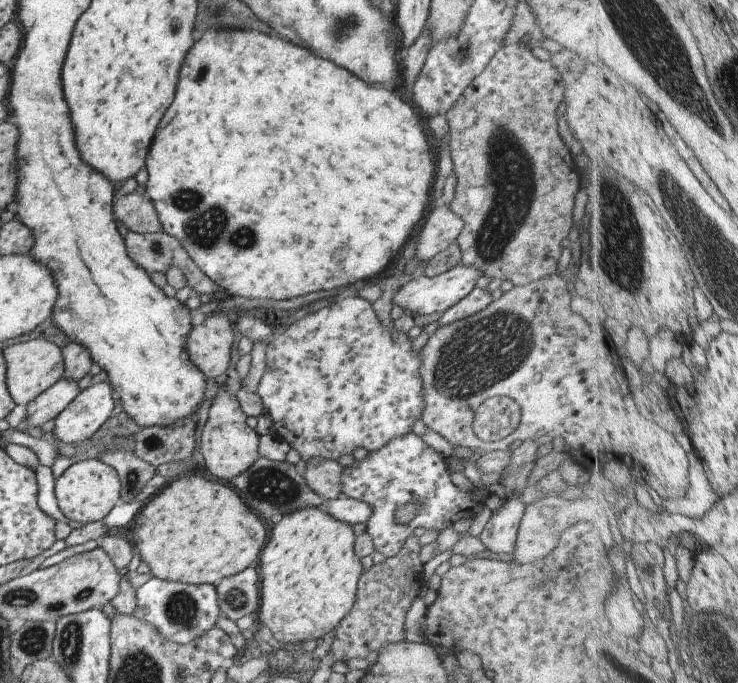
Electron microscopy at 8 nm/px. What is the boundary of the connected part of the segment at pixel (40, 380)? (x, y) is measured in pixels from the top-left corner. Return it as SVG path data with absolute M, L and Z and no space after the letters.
M36 338L19 344L12 344L2 350L6 360L6 386L14 404L28 404L34 398L54 386L64 374L64 355L54 342Z

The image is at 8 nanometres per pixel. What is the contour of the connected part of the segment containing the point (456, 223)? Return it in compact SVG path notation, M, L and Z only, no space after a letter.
M439 203L424 223L419 234L419 242L416 243L414 257L421 263L428 261L455 242L462 228L462 218L458 218L449 205Z

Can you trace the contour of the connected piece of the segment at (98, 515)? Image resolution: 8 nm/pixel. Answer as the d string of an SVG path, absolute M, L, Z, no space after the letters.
M97 458L76 462L55 480L58 508L64 516L79 523L93 523L103 518L121 503L121 482L118 473Z

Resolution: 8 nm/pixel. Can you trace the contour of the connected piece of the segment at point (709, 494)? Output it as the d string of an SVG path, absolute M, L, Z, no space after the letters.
M696 450L690 453L690 462L692 462L692 488L688 492L688 496L680 497L680 500L670 498L662 504L662 510L668 514L682 514L690 518L702 518L706 516L718 502L720 502L720 492L716 492L716 488L710 482L708 470L704 466L704 460Z

